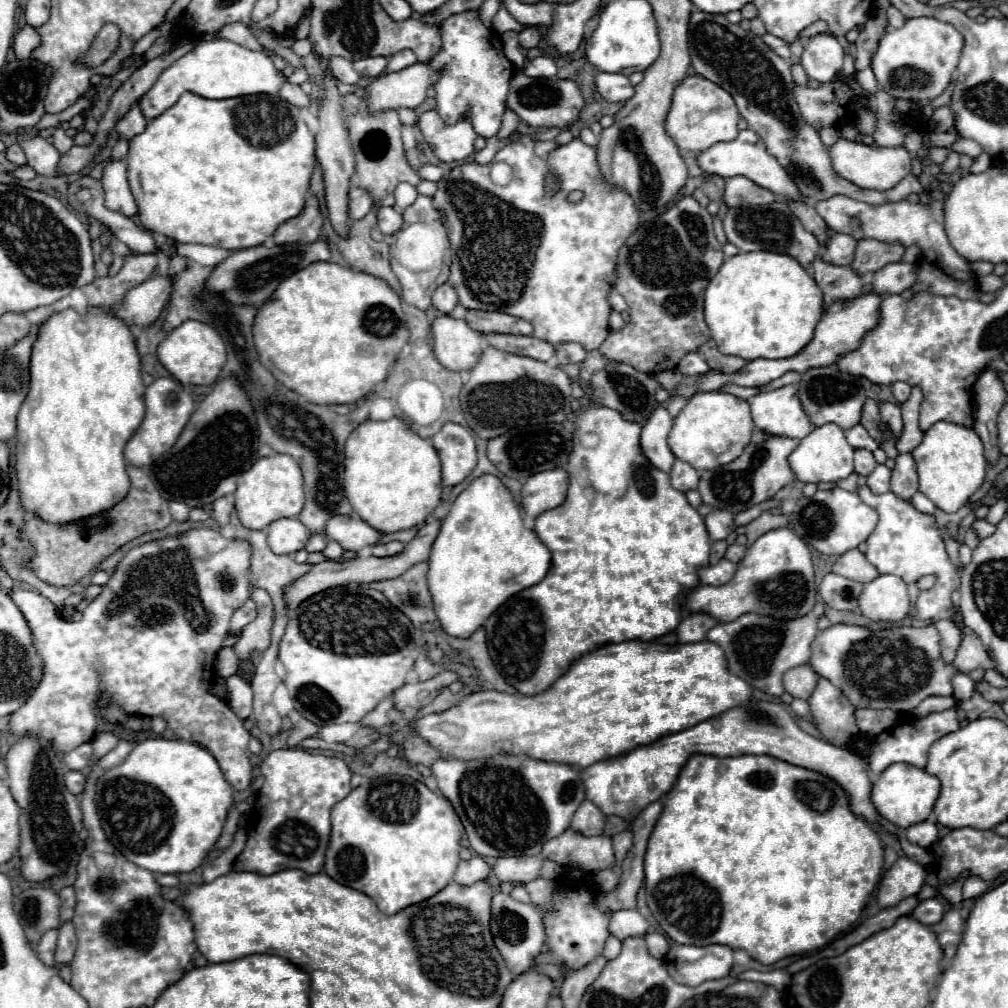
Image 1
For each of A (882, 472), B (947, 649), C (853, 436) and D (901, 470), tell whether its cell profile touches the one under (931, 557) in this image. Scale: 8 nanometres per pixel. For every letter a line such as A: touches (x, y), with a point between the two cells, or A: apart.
A: touches (875, 493)
B: touches (944, 619)
C: apart
D: touches (899, 495)

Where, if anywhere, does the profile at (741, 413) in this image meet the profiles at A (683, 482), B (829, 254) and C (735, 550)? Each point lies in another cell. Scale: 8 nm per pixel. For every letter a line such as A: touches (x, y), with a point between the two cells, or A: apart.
A: touches (688, 463)
B: apart
C: apart

